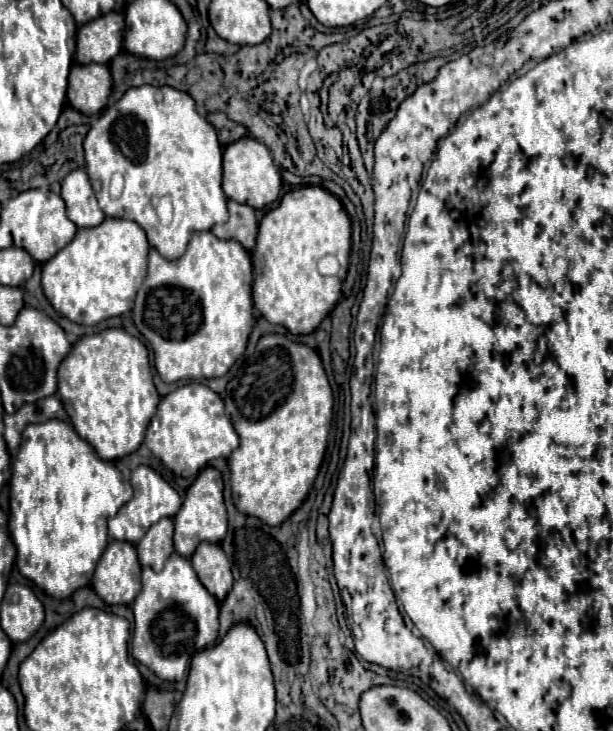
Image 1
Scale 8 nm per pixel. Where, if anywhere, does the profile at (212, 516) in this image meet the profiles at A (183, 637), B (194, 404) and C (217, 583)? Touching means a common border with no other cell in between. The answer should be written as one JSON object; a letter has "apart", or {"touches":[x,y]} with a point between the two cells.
{"A":{"touches":[182,555]},"B":{"touches":[203,469]},"C":{"touches":[201,543]}}

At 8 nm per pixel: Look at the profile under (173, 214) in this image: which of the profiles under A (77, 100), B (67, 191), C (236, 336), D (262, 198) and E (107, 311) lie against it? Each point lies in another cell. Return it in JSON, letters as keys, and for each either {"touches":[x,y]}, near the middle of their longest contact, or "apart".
{"A":{"touches":[103,110]},"B":{"touches":[94,191]},"C":{"touches":[185,249]},"D":{"touches":[221,176]},"E":{"touches":[136,223]}}

